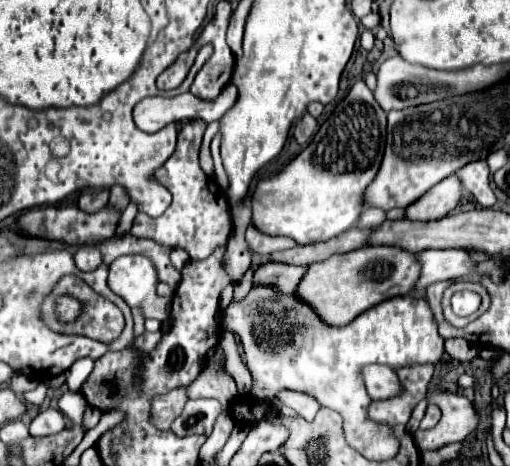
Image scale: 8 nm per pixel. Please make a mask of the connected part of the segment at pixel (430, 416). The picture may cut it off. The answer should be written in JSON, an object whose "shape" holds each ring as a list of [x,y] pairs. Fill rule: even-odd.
{"shape":[[[428,405],[428,411],[424,415],[424,419],[420,421],[420,429],[432,429],[436,423],[438,423],[438,405]]]}

